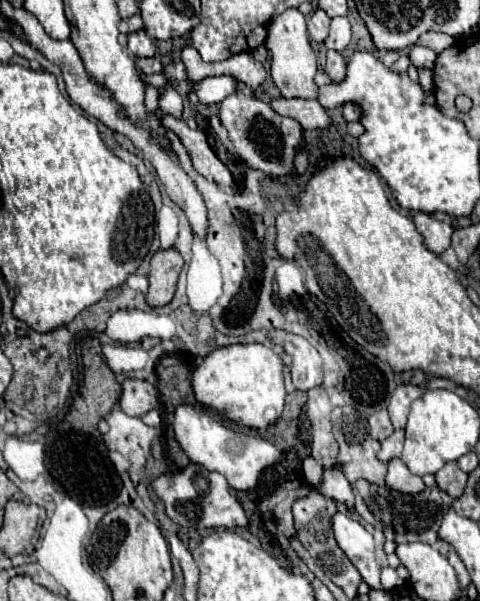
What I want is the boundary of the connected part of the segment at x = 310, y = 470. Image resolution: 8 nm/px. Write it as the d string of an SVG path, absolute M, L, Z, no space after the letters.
M312 457L302 461L302 471L304 471L304 479L308 481L308 485L318 491L322 485L322 465L318 465L318 461L314 461Z

